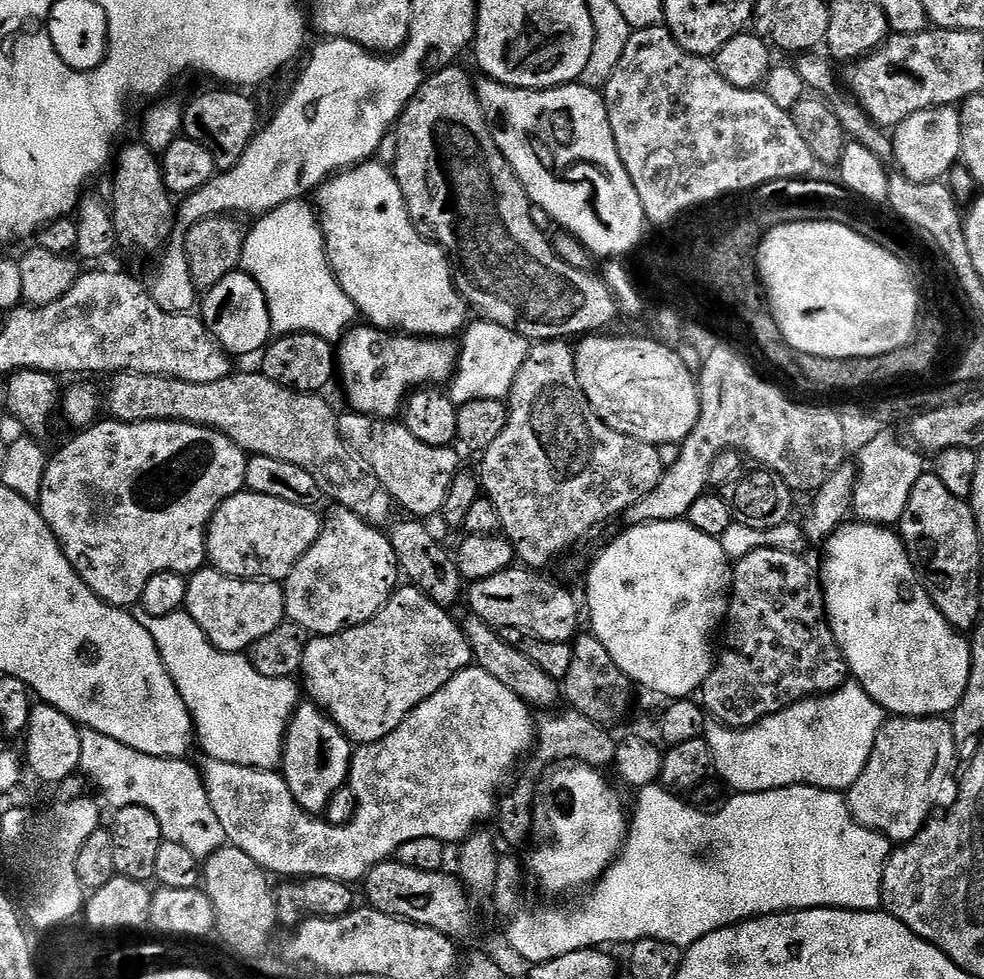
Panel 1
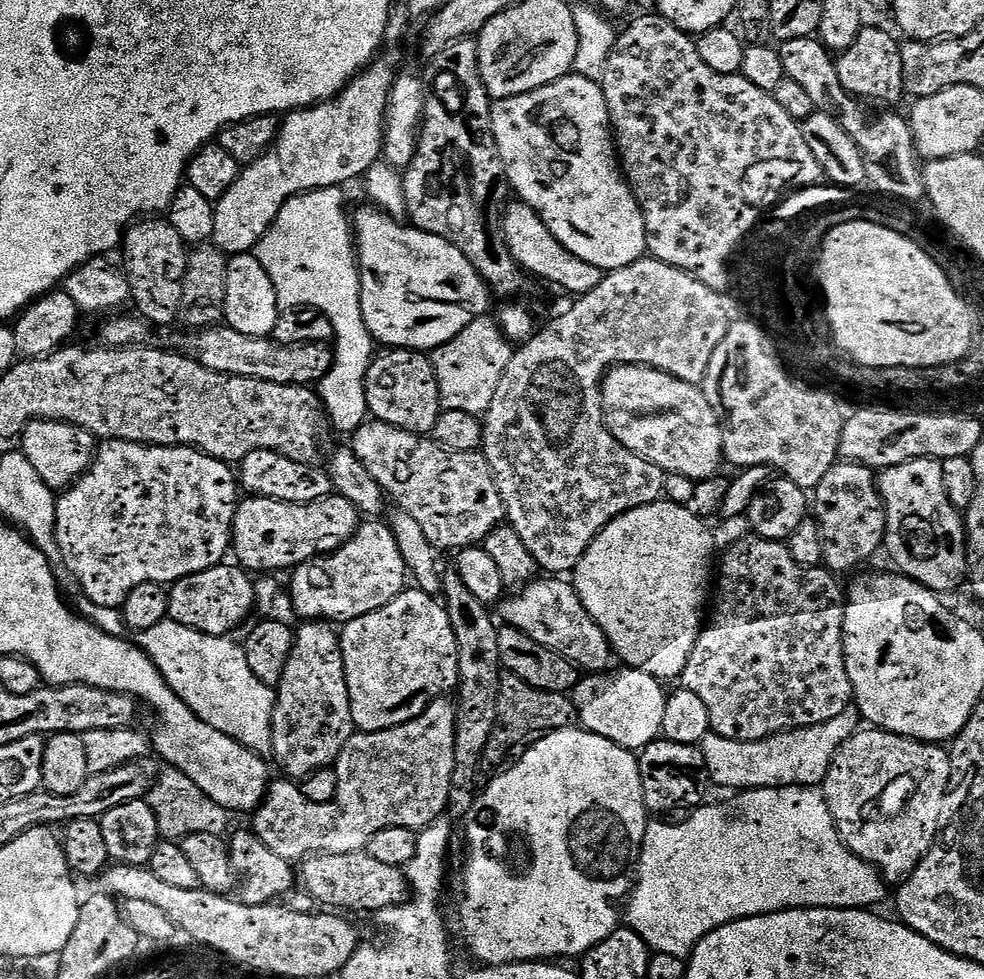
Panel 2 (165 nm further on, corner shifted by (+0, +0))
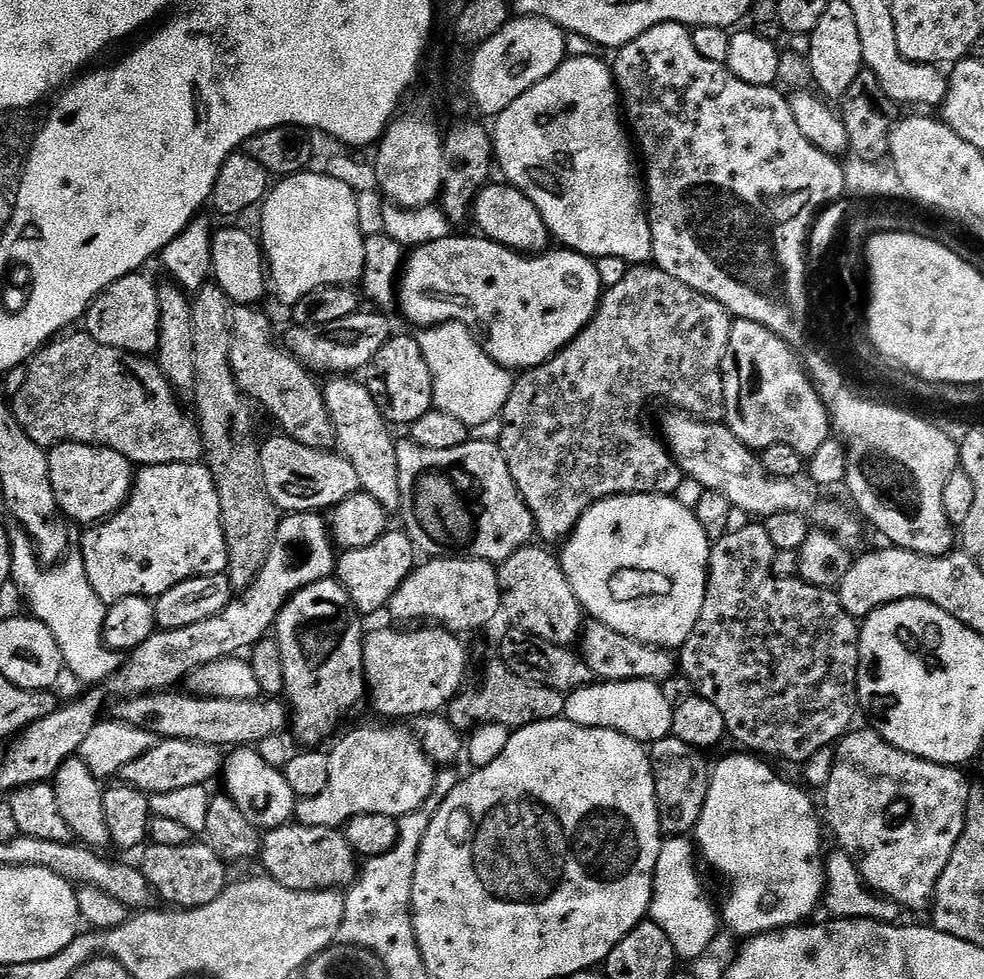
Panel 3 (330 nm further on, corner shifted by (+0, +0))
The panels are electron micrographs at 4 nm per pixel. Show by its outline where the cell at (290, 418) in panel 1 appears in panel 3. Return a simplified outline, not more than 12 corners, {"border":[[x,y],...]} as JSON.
{"border":[[84,330],[45,344],[11,401],[45,450],[197,463],[200,425],[155,359]]}

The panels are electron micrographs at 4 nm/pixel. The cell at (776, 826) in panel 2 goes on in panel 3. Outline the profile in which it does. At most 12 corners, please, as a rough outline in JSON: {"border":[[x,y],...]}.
{"border":[[661,843],[650,918],[681,961],[722,928],[700,877],[698,849]]}

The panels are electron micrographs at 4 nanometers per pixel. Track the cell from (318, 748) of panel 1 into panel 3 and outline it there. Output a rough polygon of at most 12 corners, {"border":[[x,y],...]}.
{"border":[[335,578],[298,590],[274,638],[297,742],[365,699],[366,627]]}

